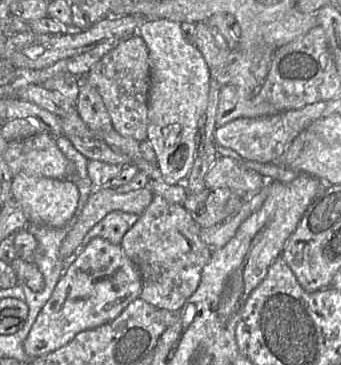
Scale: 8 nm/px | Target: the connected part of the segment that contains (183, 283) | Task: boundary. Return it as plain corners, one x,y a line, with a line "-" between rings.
155,194
149,206
139,215
135,224
125,233
121,242
126,255
139,269
142,287
139,299
157,309
179,311
197,289
201,273
212,256
211,250
200,237
200,227
182,206

